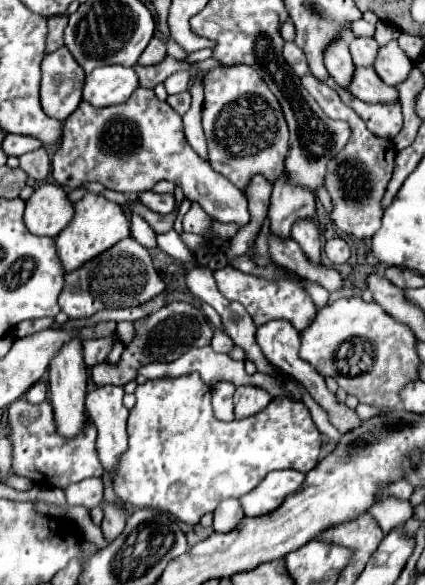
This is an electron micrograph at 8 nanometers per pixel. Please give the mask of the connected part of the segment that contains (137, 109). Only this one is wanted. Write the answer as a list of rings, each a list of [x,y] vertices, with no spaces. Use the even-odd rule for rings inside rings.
[[[138,87],[128,103],[114,107],[98,109],[82,101],[64,121],[64,137],[52,159],[52,175],[58,185],[68,189],[98,181],[120,193],[148,191],[166,179],[180,185],[184,197],[200,203],[212,219],[240,227],[248,223],[246,195],[196,155],[184,135],[182,117],[168,103],[158,101],[152,89]]]

